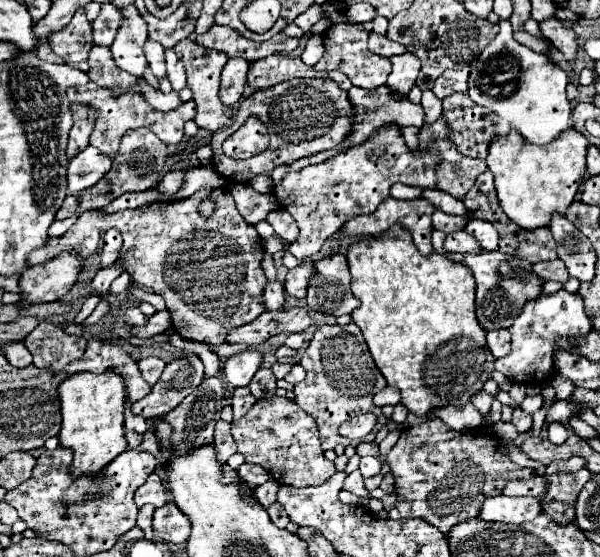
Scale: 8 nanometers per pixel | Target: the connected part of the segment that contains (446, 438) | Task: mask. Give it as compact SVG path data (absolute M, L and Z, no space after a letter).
M434 417L422 425L404 429L398 443L386 455L390 471L396 479L396 485L394 485L396 509L402 513L402 517L420 517L420 519L428 521L430 525L438 527L442 533L450 531L450 527L454 527L454 523L460 523L462 519L478 517L478 511L480 511L484 499L500 495L508 481L534 477L532 469L520 467L520 465L512 463L506 455L502 455L498 451L498 445L500 445L500 439L492 431L486 431L486 433L452 431L438 417Z

